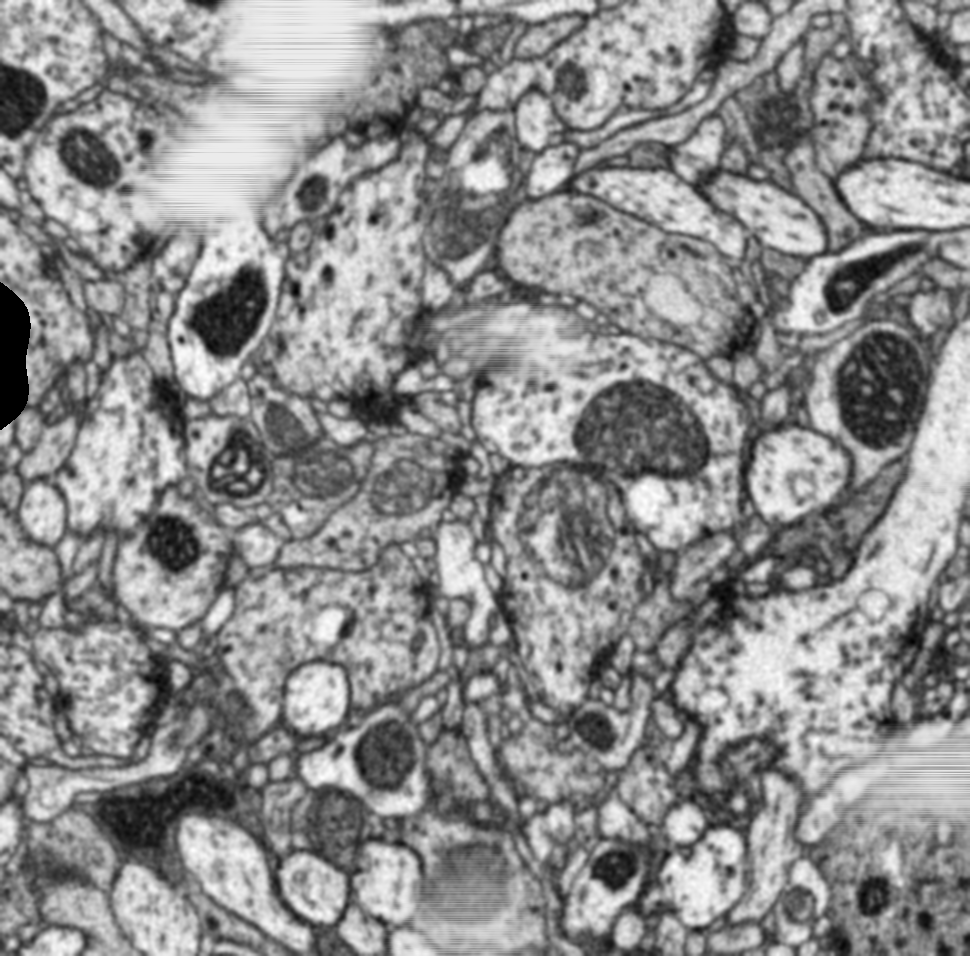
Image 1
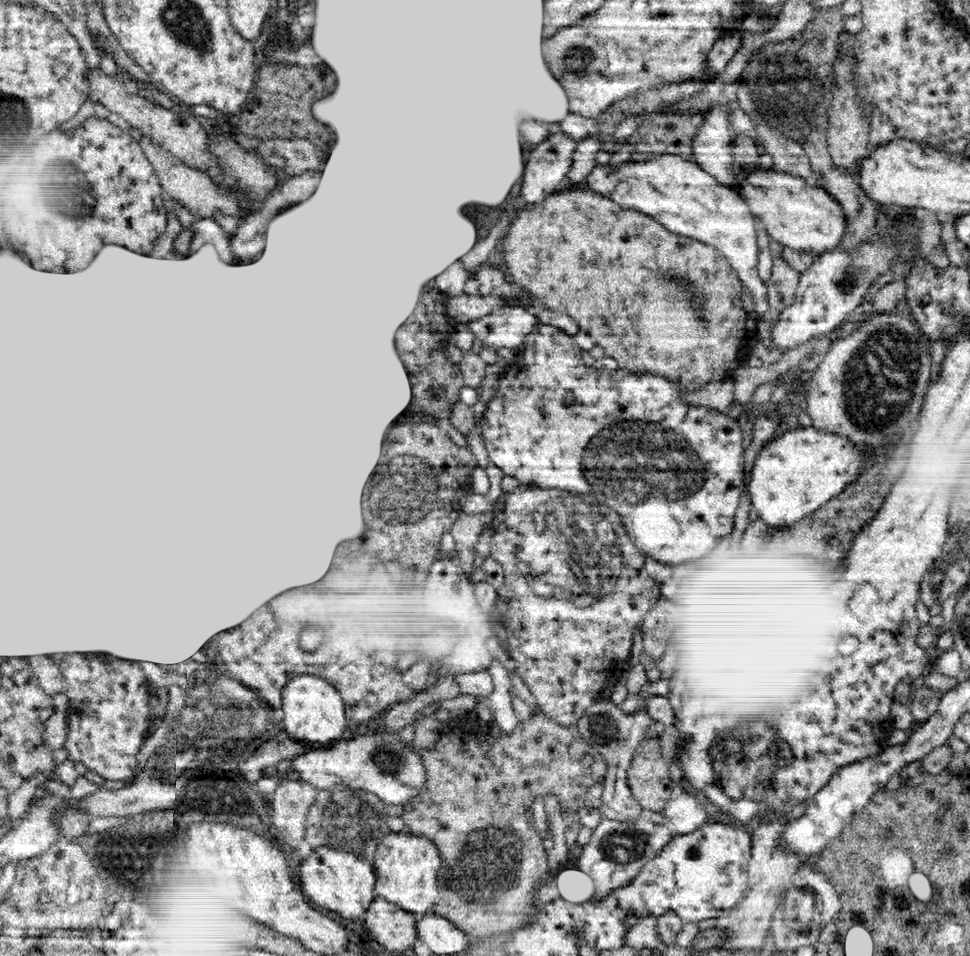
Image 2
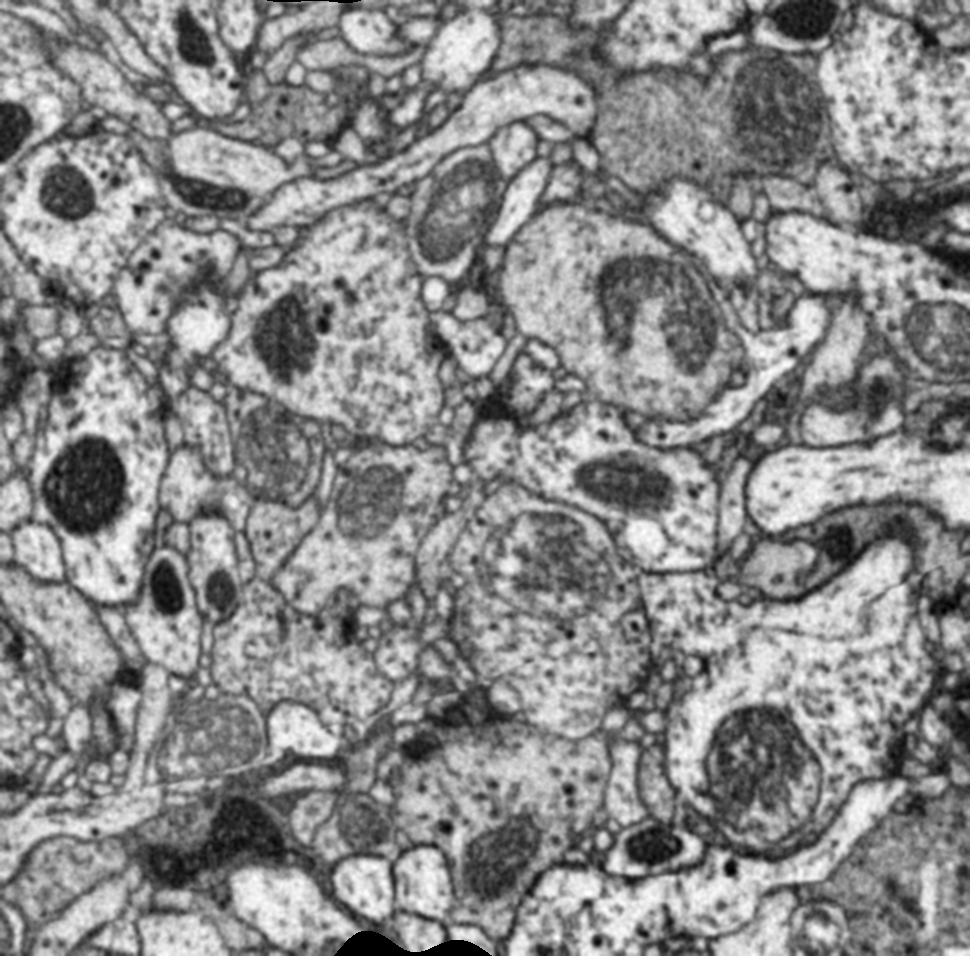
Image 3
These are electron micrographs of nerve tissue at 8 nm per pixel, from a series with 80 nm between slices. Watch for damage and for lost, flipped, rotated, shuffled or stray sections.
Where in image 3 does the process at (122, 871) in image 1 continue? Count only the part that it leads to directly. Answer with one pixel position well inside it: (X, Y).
(185, 950)

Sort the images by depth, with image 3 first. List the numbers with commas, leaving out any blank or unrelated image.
3, 2, 1

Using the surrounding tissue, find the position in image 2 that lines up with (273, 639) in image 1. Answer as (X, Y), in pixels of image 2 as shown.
(263, 645)

